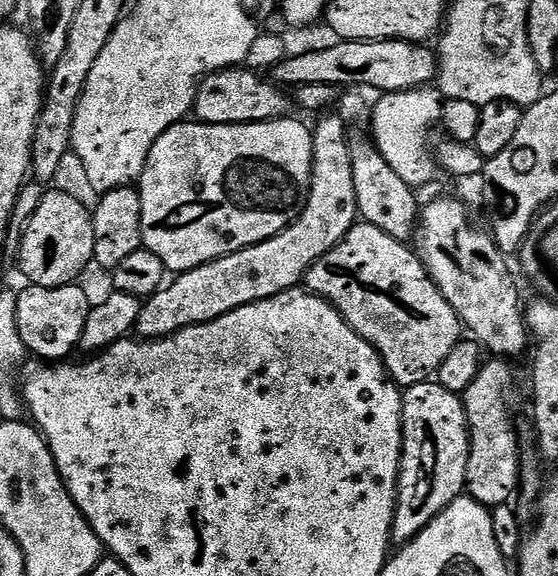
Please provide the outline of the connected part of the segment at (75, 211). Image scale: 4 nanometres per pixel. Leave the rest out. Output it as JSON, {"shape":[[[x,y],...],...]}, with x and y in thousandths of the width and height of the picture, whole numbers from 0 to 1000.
{"shape":[[[91,328],[82,333],[82,340],[72,349],[72,363],[65,363],[65,370],[57,377],[57,384],[50,384],[47,401],[39,406],[39,431],[32,434],[30,462],[39,462],[39,470],[48,477],[52,490],[63,498],[124,498],[134,490],[133,484],[154,462],[163,462],[168,446],[168,384],[165,378],[163,361],[152,359],[143,347],[133,339],[124,339],[118,332],[104,332],[106,328]]]}

